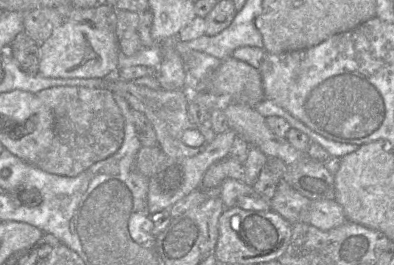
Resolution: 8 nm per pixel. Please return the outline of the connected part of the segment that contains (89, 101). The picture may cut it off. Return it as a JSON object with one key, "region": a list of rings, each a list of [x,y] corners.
{"region":[[[56,86],[36,96],[54,115],[54,138],[45,156],[35,165],[61,176],[76,177],[93,164],[113,155],[124,139],[124,117],[114,94],[107,89],[80,86]]]}

